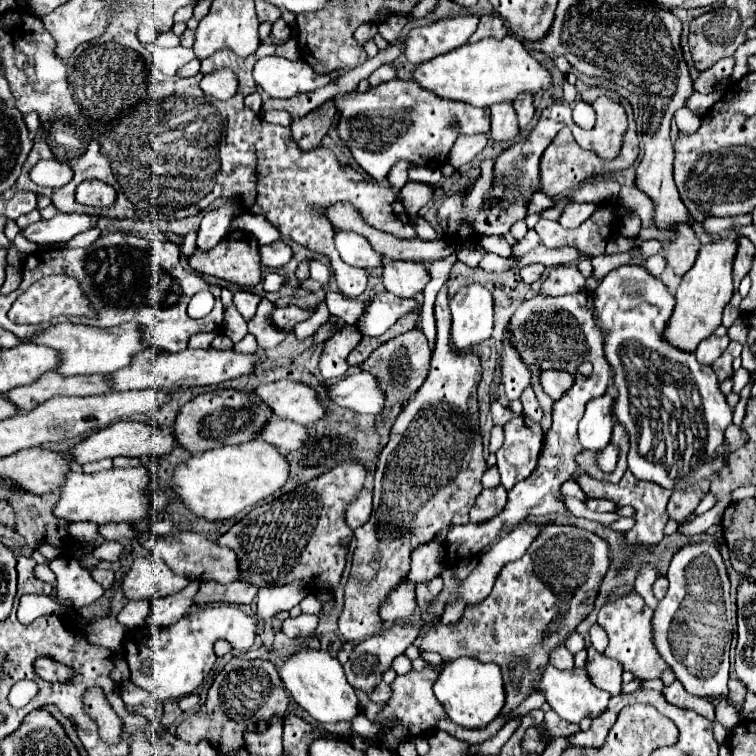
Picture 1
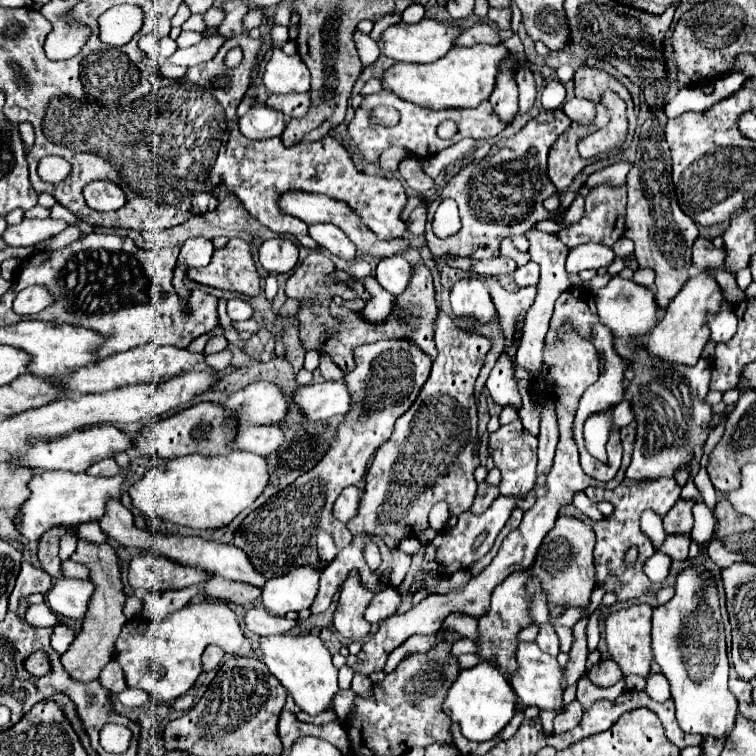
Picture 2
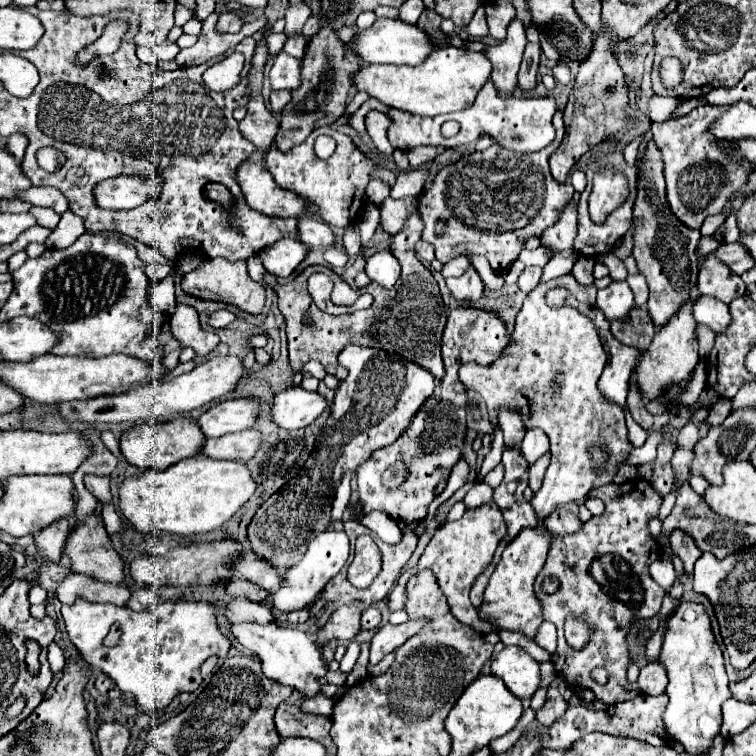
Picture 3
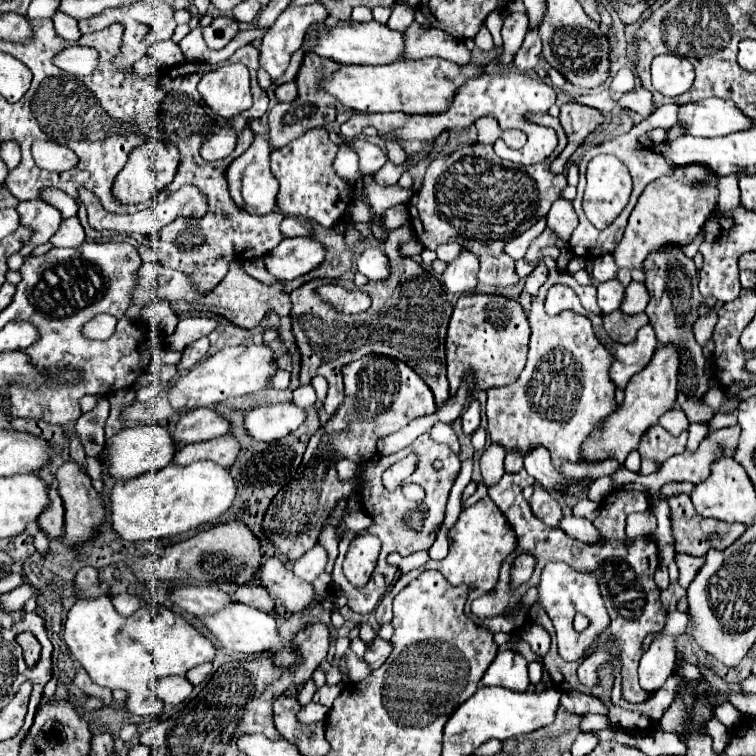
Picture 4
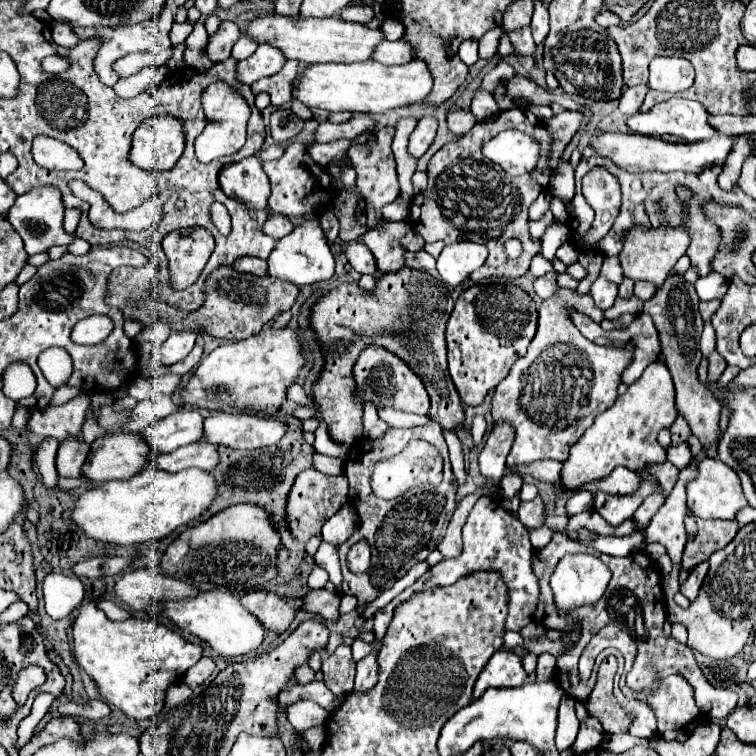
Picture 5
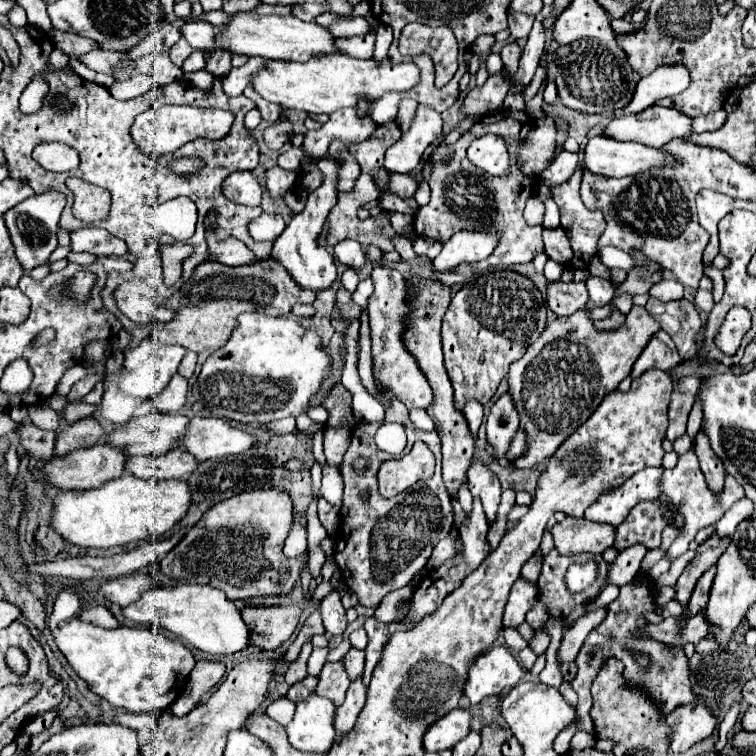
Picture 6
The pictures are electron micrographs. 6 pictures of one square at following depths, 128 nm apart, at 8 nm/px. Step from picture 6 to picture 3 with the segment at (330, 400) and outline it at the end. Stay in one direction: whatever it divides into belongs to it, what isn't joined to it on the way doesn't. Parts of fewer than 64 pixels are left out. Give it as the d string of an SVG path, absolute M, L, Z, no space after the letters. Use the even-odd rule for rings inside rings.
M414 212L406 220L404 228L394 236L392 254L402 264L400 282L396 282L396 288L392 288L392 290L386 290L386 288L378 290L378 286L372 282L368 286L368 292L372 294L374 302L368 308L368 314L332 316L332 314L322 312L316 306L316 302L312 300L312 296L306 290L306 280L316 272L324 272L330 278L334 278L334 272L326 266L308 266L290 284L276 286L278 306L280 306L280 312L284 314L284 320L286 320L288 352L290 352L292 370L298 372L304 362L318 360L324 364L328 374L334 374L336 378L344 380L348 370L338 366L336 358L346 344L360 344L360 346L396 352L412 362L420 362L420 364L424 364L424 368L432 370L436 380L440 380L440 376L444 376L444 364L442 364L442 356L440 356L440 340L442 340L442 332L446 326L448 310L442 302L442 296L440 296L440 290L438 290L434 276L416 258L414 246L420 240L422 228L424 228L424 222L420 218L420 212Z

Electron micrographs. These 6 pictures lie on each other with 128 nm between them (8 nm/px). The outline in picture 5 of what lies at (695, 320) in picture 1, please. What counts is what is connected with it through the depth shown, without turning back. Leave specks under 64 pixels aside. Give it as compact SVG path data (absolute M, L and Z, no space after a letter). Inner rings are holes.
M660 360L650 364L644 374L628 386L624 396L618 396L614 406L596 416L594 424L584 436L570 448L570 456L562 466L562 484L570 490L580 488L586 482L608 476L616 466L640 470L648 462L664 462L666 450L658 444L656 434L676 420L674 384L668 366Z

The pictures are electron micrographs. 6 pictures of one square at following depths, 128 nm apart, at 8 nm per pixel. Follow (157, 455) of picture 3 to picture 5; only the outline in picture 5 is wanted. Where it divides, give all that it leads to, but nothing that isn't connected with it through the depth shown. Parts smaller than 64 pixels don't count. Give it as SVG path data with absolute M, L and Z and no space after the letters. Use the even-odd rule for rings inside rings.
M120 432L96 438L84 462L84 476L92 482L128 480L136 476L148 464L150 454L146 440L140 436L142 434Z

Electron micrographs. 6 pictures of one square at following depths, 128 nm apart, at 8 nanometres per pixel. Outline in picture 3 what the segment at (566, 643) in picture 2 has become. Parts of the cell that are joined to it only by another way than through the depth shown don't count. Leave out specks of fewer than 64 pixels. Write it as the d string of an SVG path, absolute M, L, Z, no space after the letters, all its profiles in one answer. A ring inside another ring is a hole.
M542 622L542 626L536 632L536 642L546 648L550 654L556 652L558 646L558 634L556 634L556 626L550 622Z

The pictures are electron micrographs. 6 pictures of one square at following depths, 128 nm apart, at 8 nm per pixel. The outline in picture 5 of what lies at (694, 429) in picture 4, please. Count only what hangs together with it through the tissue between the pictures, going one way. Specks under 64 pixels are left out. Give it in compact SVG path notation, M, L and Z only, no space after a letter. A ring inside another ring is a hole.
M684 442L684 444L676 446L676 448L668 448L668 460L670 460L674 466L678 466L678 468L688 466L690 460L692 460L692 452L690 452L688 442Z

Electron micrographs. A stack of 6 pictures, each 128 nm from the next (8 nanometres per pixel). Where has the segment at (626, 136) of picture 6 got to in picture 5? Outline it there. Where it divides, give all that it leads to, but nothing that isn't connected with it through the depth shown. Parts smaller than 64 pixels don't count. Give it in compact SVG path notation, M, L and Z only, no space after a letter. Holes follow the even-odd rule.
M674 96L674 98L666 100L666 102L656 104L646 114L640 112L640 114L628 118L628 128L632 132L644 134L644 136L658 136L658 138L662 138L662 136L670 134L670 136L682 138L686 142L700 142L700 140L708 140L708 138L718 134L718 130L708 122L708 118L710 118L710 114L708 114L708 110L702 104L698 104L694 100L686 100L686 98Z

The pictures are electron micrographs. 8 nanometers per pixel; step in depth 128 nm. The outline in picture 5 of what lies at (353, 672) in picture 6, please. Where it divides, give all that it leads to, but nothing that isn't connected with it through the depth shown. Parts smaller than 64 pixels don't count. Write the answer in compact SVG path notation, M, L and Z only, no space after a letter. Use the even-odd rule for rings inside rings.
M356 638L354 640L354 644L352 644L352 656L354 656L354 660L362 660L368 652L372 652L374 650L374 644L370 644L370 642L364 642L362 638Z

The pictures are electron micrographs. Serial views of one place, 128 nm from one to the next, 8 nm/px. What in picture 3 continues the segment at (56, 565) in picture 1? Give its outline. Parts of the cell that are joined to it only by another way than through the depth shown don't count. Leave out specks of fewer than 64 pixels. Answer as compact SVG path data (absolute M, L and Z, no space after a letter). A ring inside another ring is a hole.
M76 600L74 604L62 604L60 614L66 622L66 632L80 656L96 670L108 674L122 692L136 696L136 704L142 710L162 710L178 694L194 692L200 682L200 664L208 656L226 658L232 648L230 640L218 628L218 608L210 602L180 600L152 606L144 612L132 612L114 604L92 604L88 600ZM120 622L122 636L114 648L106 648L102 638L110 626Z

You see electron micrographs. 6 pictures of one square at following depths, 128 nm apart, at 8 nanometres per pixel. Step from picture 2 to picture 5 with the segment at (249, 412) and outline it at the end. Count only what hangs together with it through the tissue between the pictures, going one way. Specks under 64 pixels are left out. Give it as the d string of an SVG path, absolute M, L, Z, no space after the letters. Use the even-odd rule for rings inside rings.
M178 410L142 432L152 452L172 452L180 446L200 442L204 436L204 416L200 410Z

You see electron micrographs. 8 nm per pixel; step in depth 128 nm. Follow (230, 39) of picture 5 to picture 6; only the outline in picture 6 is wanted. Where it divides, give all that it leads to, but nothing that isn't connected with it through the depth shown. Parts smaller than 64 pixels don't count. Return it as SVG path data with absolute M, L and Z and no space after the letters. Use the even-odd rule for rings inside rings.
M216 48L210 56L210 60L206 62L206 70L212 74L212 76L226 76L230 72L230 58L232 58L232 52L224 50L224 48Z

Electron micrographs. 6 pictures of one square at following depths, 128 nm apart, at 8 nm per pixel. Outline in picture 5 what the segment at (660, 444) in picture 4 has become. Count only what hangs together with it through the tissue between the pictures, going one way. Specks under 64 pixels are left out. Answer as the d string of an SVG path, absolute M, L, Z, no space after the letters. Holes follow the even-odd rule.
M678 416L676 422L672 424L672 444L670 446L678 446L678 444L686 442L690 436L692 436L692 432L690 432L688 422L682 416Z

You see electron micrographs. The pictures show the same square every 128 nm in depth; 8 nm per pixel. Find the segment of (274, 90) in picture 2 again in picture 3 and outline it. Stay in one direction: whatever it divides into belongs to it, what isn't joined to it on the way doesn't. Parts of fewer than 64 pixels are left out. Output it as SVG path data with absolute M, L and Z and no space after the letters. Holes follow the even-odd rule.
M280 52L270 68L270 82L274 90L288 90L288 92L298 90L302 86L300 60L288 56L286 52Z

